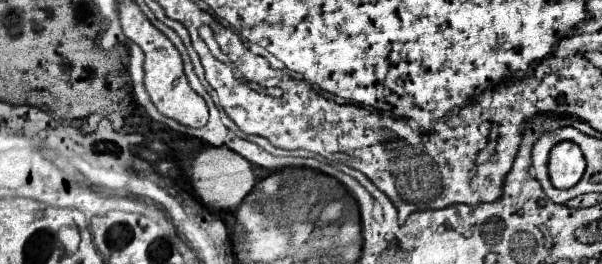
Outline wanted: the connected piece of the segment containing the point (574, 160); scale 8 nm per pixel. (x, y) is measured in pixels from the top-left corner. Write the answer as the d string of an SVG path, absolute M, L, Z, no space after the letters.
M562 142L554 146L550 152L550 180L556 188L566 190L576 186L582 180L586 170L586 160L582 158L582 150L574 142Z

